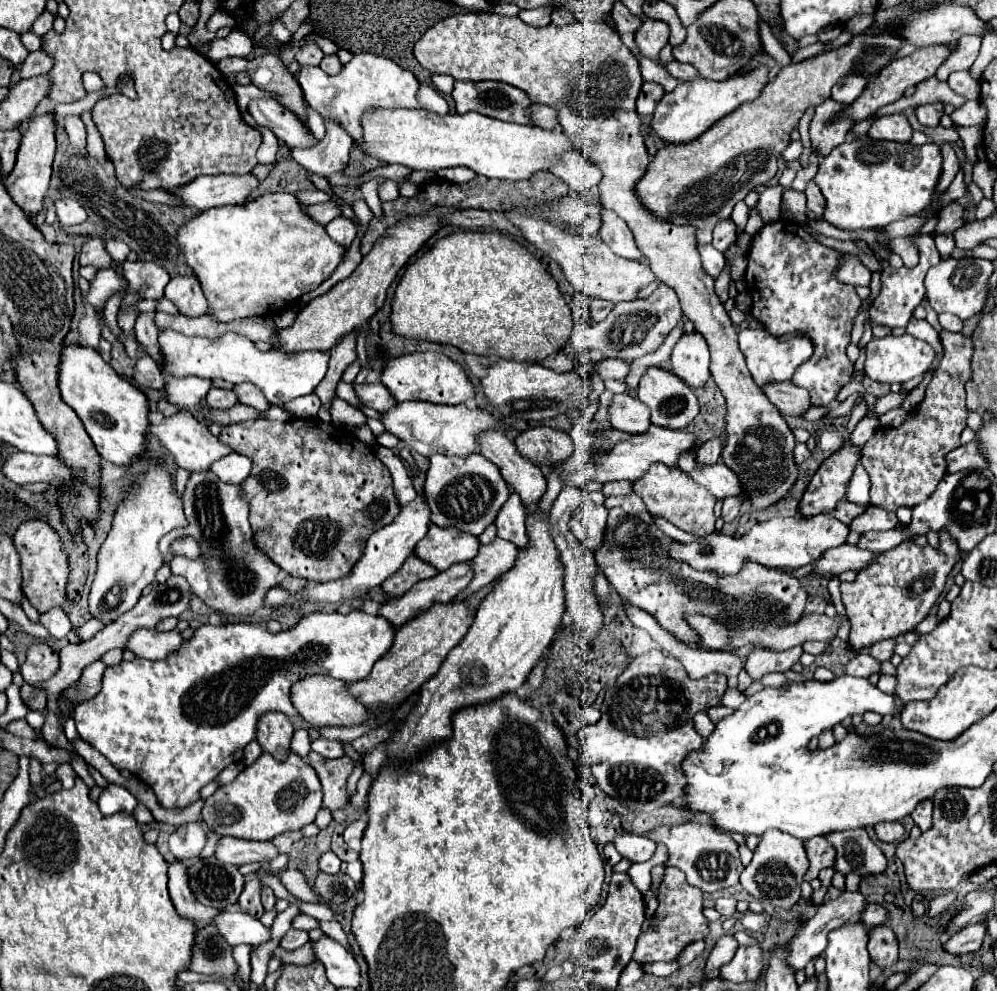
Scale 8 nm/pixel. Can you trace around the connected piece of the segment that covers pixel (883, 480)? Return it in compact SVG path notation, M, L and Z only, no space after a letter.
M943 330L941 342L945 354L925 388L923 402L909 412L901 426L877 428L873 438L861 448L861 464L871 478L873 506L897 510L901 506L913 508L927 500L935 492L939 480L947 474L947 452L961 446L959 436L967 426L969 416L965 408L965 382L971 378L973 340L969 336Z

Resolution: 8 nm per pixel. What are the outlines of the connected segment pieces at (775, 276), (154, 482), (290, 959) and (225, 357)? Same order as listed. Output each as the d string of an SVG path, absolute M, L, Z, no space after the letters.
M775 220L753 234L749 246L749 264L745 280L753 298L751 316L763 324L771 336L799 332L813 342L815 352L793 376L793 384L811 394L813 406L829 406L839 390L851 380L853 364L845 348L851 342L851 324L861 310L861 298L855 288L835 278L843 252L819 244L797 222Z
M153 464L153 466L149 466L147 474L143 474L141 478L135 480L133 492L119 504L119 508L115 512L115 518L113 518L113 528L99 548L97 572L95 572L91 590L89 590L89 614L93 618L101 620L103 624L109 624L109 622L117 620L119 614L123 614L131 606L135 606L135 602L141 598L143 588L155 580L155 572L163 566L163 556L157 548L159 540L167 532L171 532L173 528L179 528L179 526L187 526L187 520L185 520L185 514L183 514L181 498L175 492L175 482L171 480L169 472L163 466Z
M307 942L305 946L293 950L293 952L285 952L283 948L277 948L273 952L273 956L279 956L283 964L297 964L297 966L307 966L313 962L313 952L311 952L311 942Z
M171 328L159 332L159 352L163 356L163 372L169 376L199 376L207 380L227 380L233 384L251 382L261 388L271 404L285 404L299 396L311 394L327 372L329 356L325 352L299 352L285 354L277 348L259 352L251 340L235 332L225 332L219 338L205 336L183 336Z

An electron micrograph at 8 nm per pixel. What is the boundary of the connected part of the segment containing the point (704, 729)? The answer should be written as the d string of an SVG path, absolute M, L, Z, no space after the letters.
M699 712L697 716L695 716L695 728L697 728L697 732L703 736L703 738L709 738L709 734L713 732L713 728L715 728L715 724L709 720L709 716L705 714L705 712Z

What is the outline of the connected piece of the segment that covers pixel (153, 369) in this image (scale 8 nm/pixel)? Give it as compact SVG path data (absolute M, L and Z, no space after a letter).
M141 356L137 360L137 372L135 372L135 382L145 386L145 388L155 388L155 390L163 390L163 376L157 368L157 364L153 362L151 356Z

